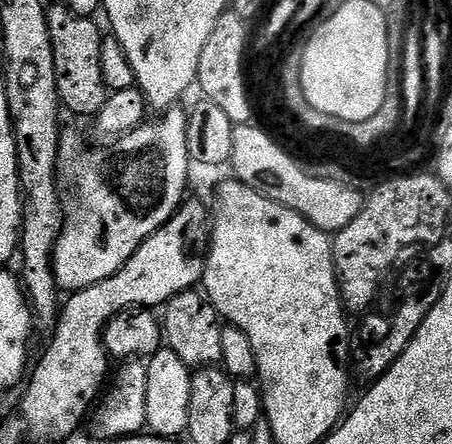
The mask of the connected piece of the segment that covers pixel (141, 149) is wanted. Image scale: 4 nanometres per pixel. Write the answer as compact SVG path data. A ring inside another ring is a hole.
M174 105L157 120L146 121L140 127L116 140L109 151L92 151L85 144L85 139L77 131L62 130L57 173L64 190L73 194L73 204L68 204L67 214L63 219L61 235L53 250L53 272L58 288L66 292L82 291L99 281L107 281L151 237L177 213L187 198L185 186L189 183L191 160L187 149L187 123L189 116L180 106Z

